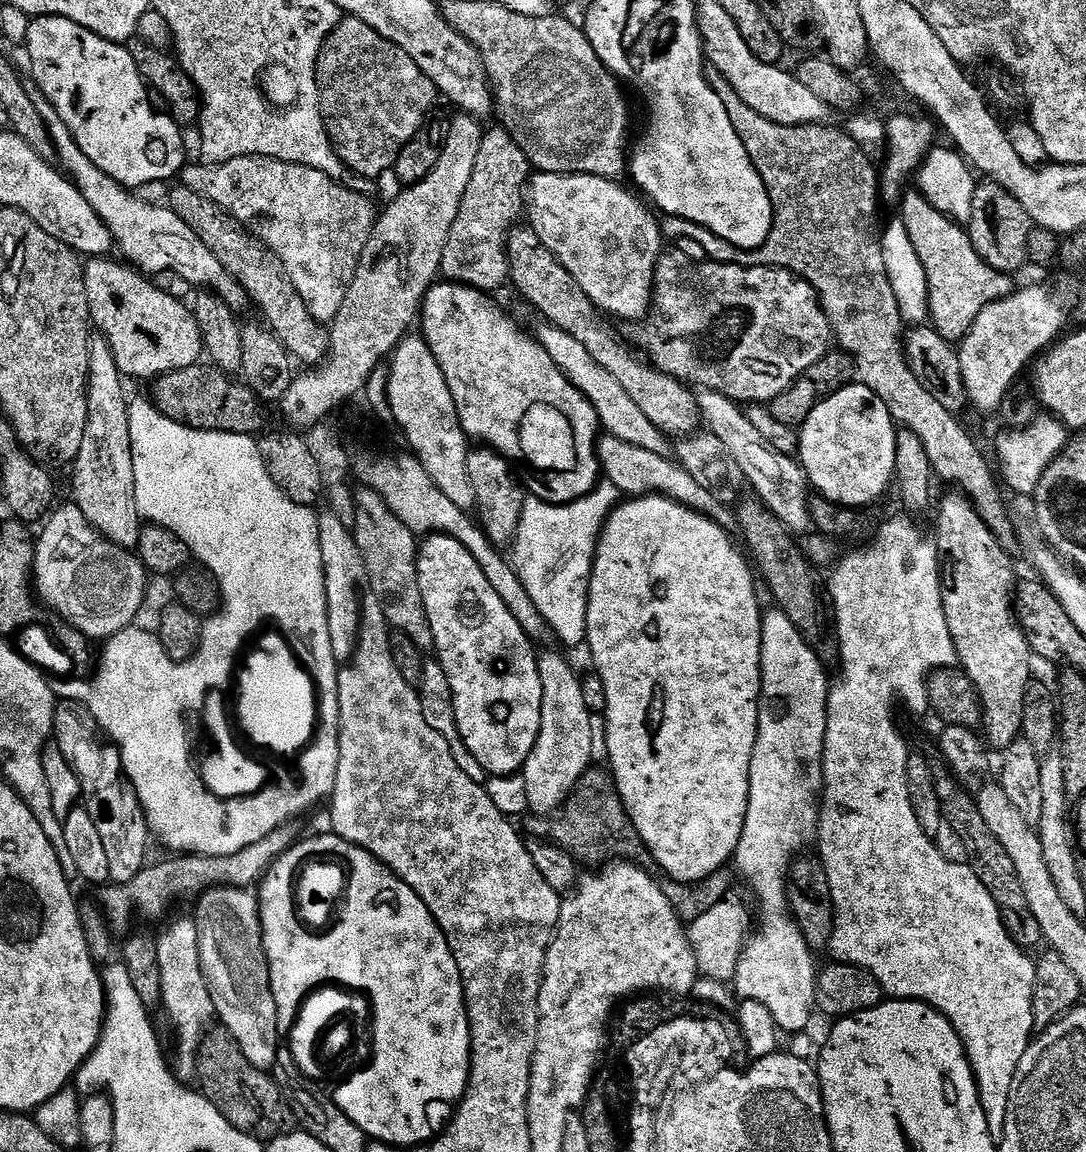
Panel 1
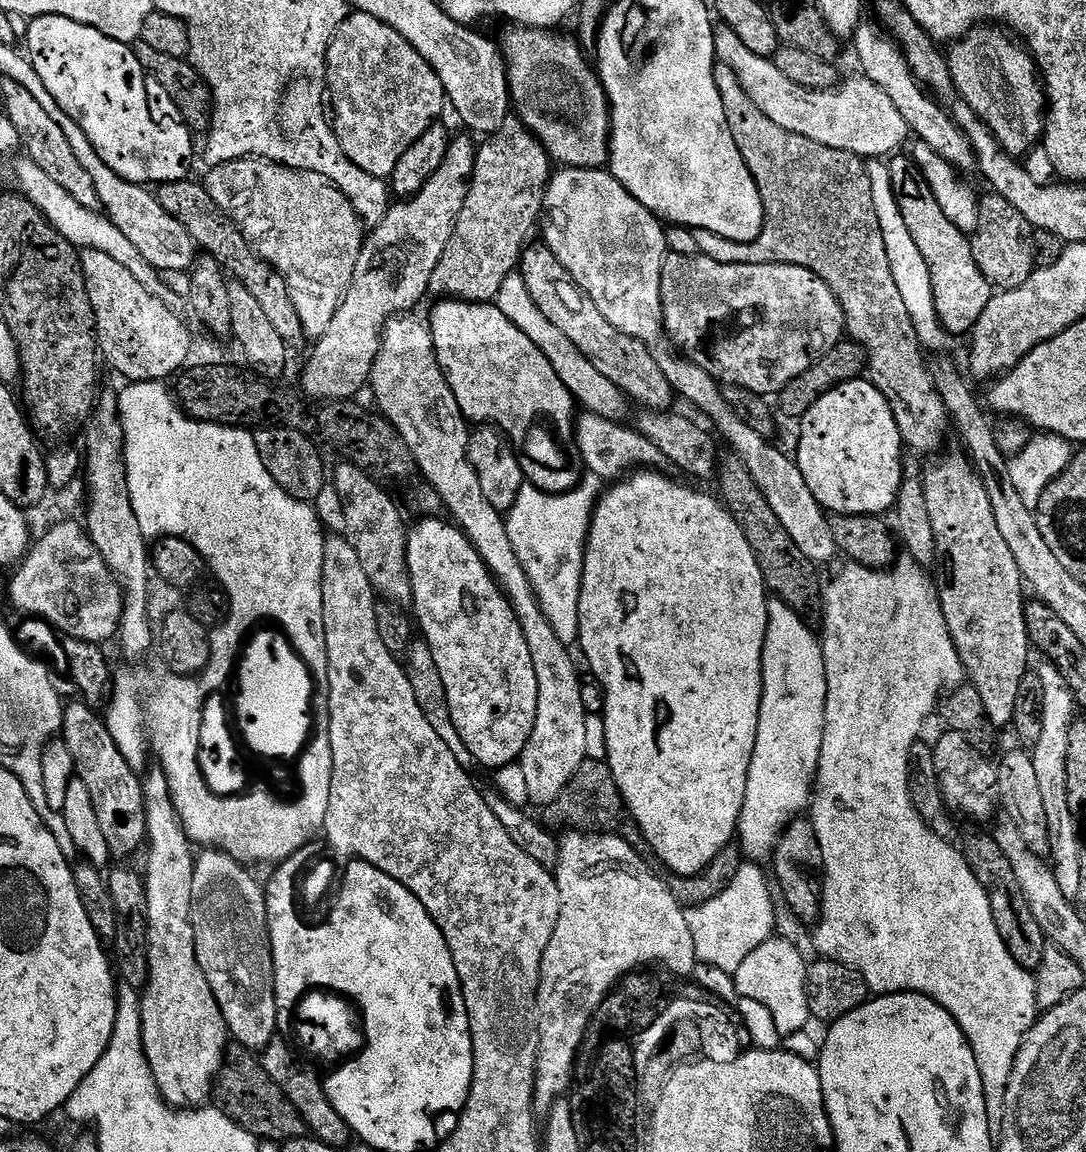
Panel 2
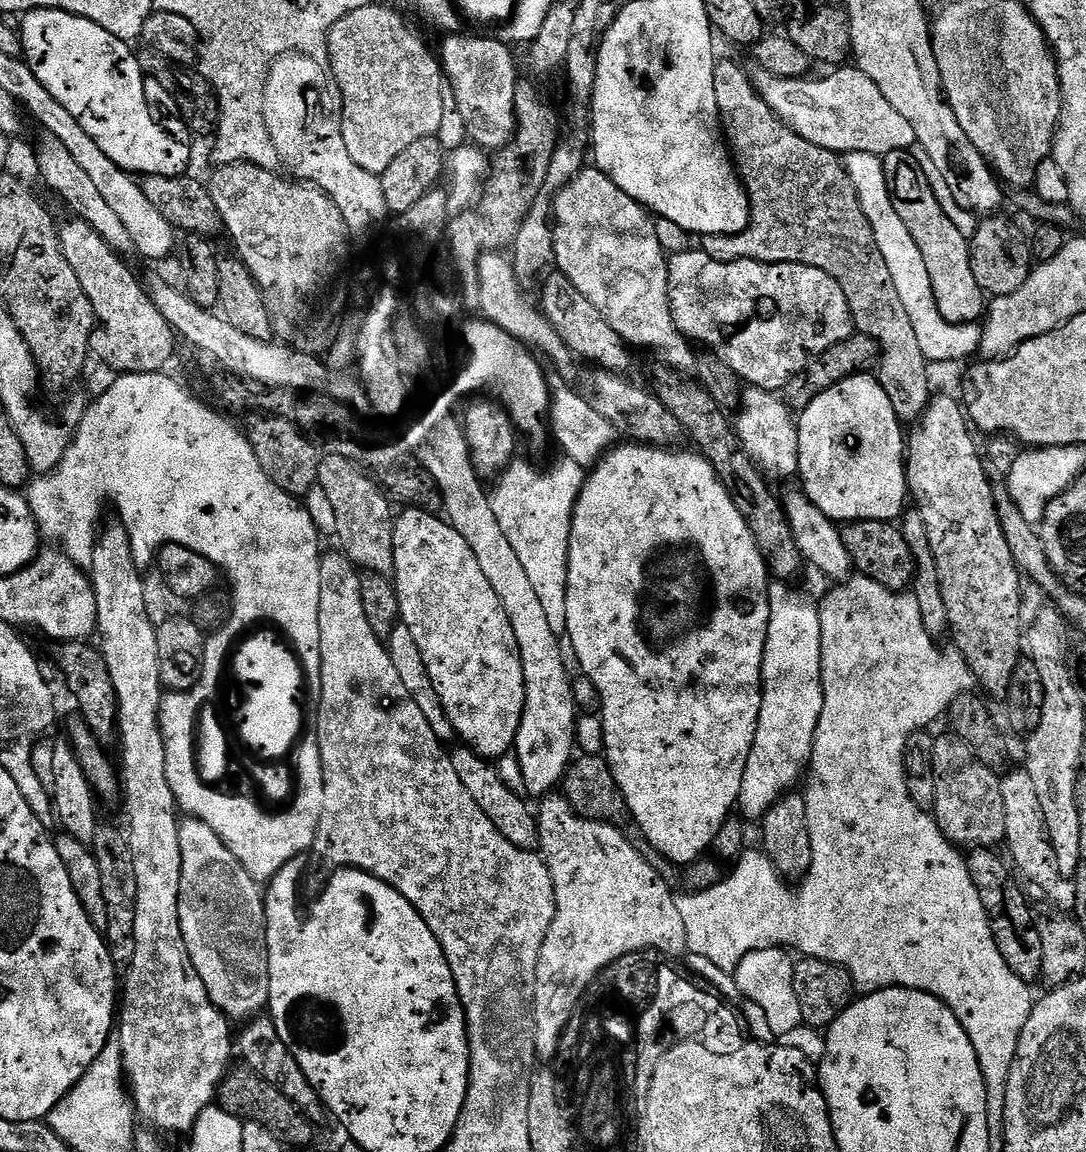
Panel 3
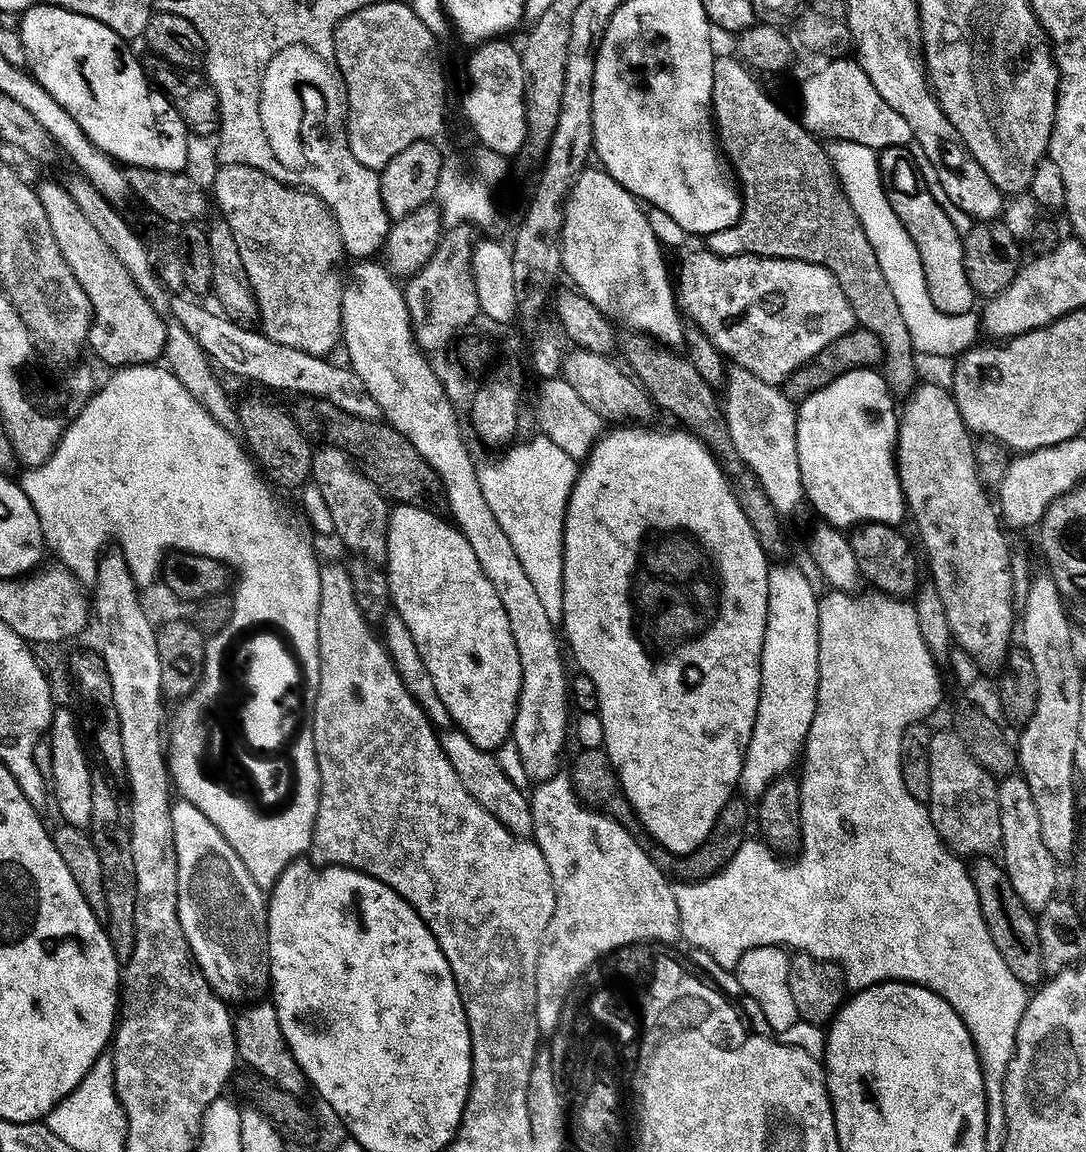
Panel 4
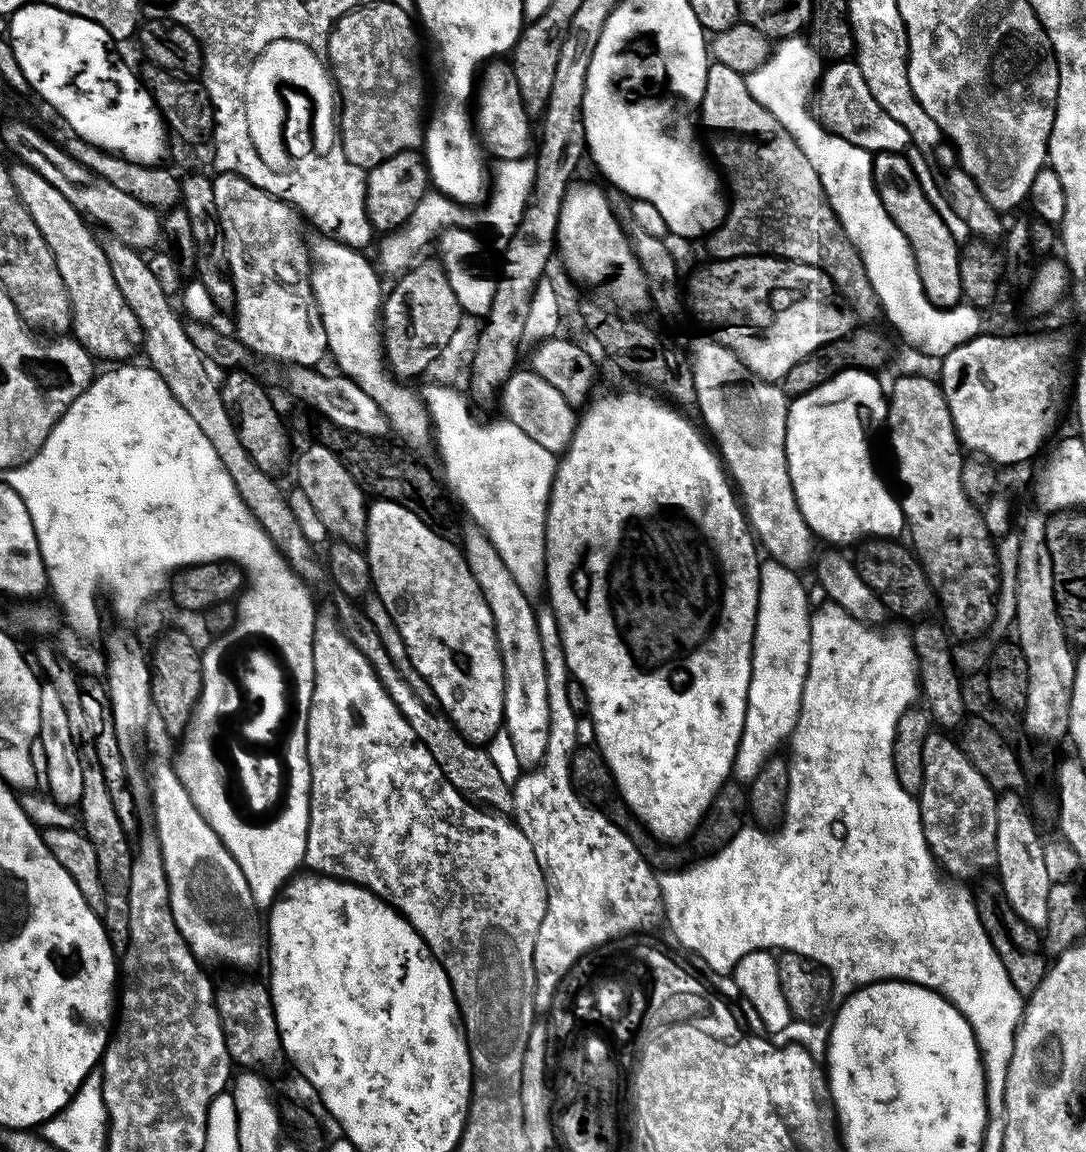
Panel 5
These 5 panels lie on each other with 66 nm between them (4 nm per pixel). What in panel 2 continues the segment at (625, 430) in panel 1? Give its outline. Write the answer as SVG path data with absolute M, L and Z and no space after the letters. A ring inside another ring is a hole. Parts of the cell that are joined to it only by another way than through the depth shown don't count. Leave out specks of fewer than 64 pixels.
M518 272L512 273L510 278L503 283L502 290L499 292L496 299L497 307L502 310L502 314L506 318L510 318L512 322L546 356L547 360L554 366L555 373L558 378L562 379L563 385L570 390L571 394L577 400L577 403L587 412L592 412L596 416L604 417L608 421L622 422L626 417L626 406L628 407L628 400L624 392L605 378L594 364L576 346L571 342L546 314L542 313L538 304L534 302L534 298L530 297L530 292L526 287L525 280Z

